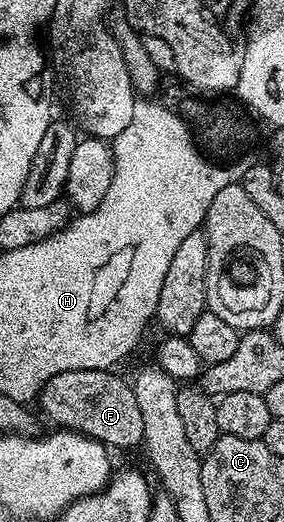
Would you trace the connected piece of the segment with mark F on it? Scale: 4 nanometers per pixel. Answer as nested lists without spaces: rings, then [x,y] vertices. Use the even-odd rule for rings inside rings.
[[[111,370],[61,372],[43,385],[37,406],[56,422],[56,427],[84,434],[108,448],[116,446],[119,450],[127,450],[130,446],[138,447],[143,441],[145,420],[137,404],[135,387]]]

